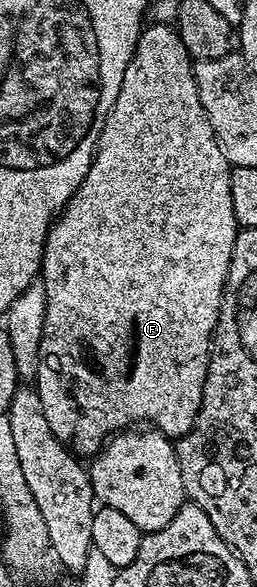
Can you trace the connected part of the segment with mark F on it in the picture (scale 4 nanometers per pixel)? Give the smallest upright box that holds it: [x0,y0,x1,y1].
[35,22,239,457]

